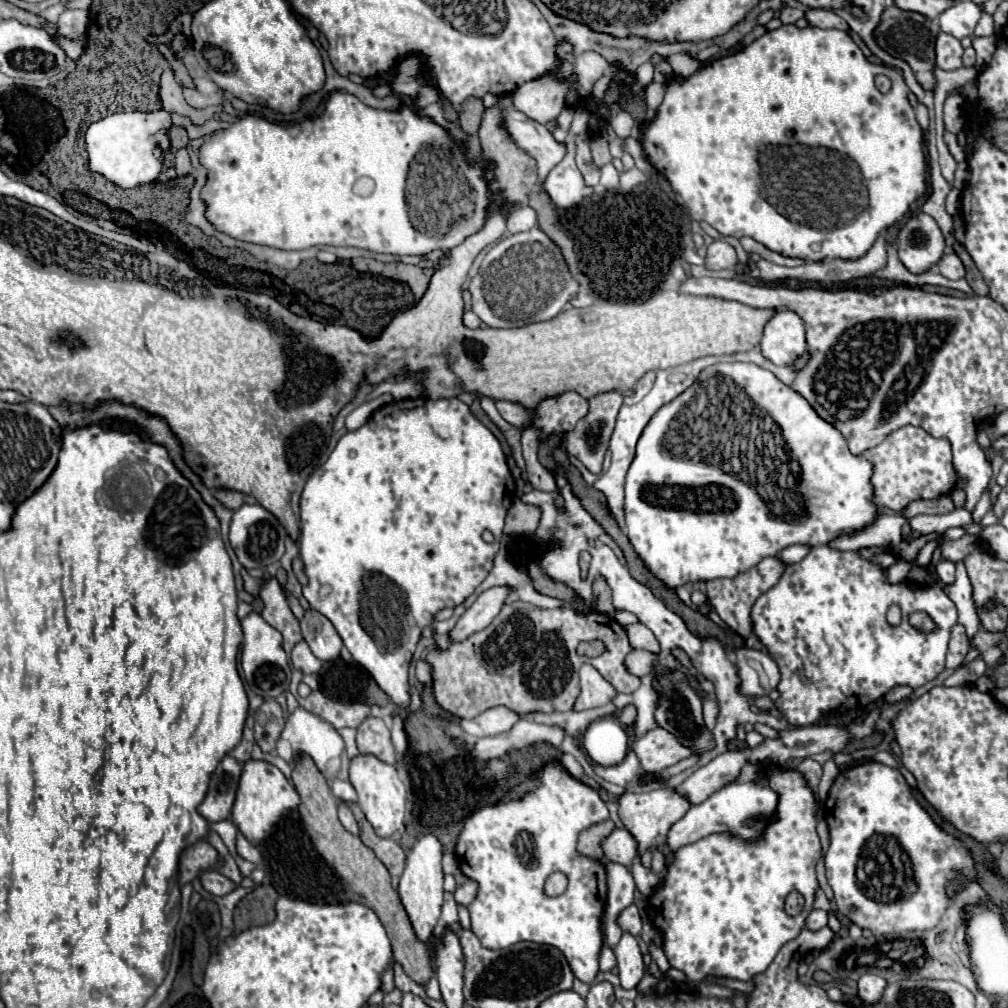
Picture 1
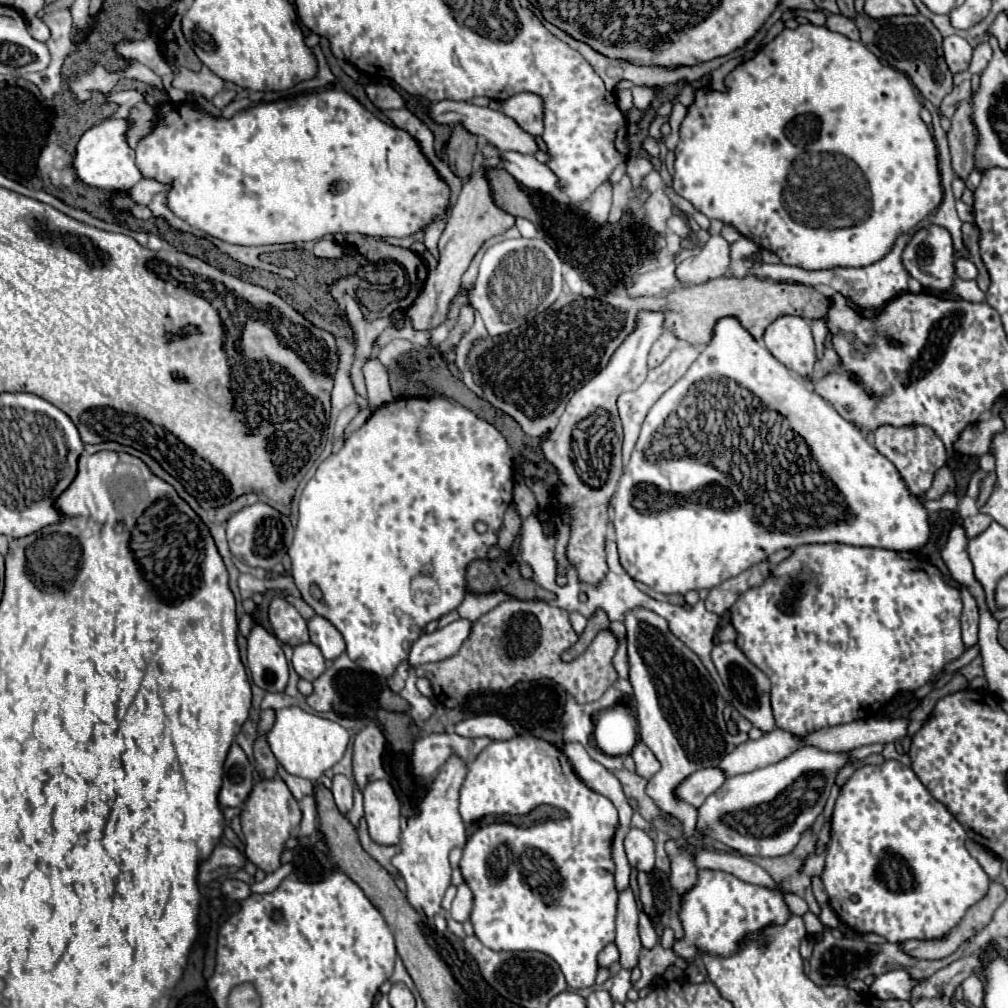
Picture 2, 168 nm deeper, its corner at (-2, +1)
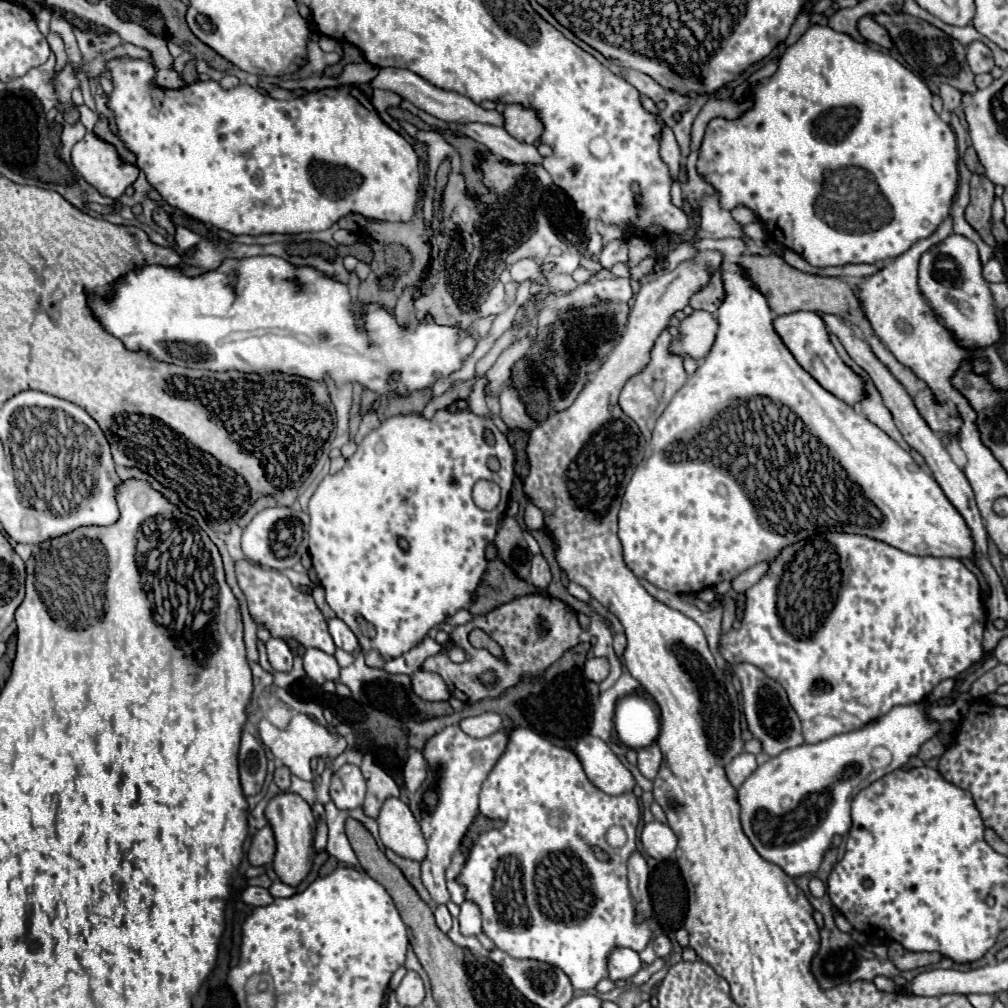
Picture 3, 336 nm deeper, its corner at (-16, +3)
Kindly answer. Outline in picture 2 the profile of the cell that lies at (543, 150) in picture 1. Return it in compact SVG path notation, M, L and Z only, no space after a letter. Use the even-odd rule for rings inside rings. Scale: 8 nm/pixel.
M442 100L430 106L430 116L440 122L440 124L454 124L454 122L462 122L466 130L470 130L472 134L484 138L488 144L500 148L502 152L520 152L520 154L530 154L534 156L540 148L536 144L536 138L532 134L528 134L518 122L514 122L510 116L506 116L504 112L496 112L492 108L480 108L468 102L452 102L452 100Z

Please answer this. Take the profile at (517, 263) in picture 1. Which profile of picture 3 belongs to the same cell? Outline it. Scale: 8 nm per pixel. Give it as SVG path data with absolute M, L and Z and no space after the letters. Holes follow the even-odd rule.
M522 258L522 260L514 262L514 264L510 264L510 272L512 272L512 280L518 280L518 282L524 282L528 278L540 278L540 282L550 280L550 278L542 276L536 258Z

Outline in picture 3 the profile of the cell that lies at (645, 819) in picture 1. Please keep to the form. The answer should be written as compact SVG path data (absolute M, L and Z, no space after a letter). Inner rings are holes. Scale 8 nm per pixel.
M742 752L742 754L738 754L738 756L728 764L728 768L726 768L728 780L732 780L732 784L738 788L756 768L758 768L756 756L754 756L754 754L748 754L748 752Z

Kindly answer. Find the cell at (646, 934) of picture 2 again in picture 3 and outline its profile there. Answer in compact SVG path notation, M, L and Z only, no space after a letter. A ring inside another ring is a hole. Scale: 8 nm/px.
M664 934L658 936L658 938L654 938L652 946L654 946L656 956L660 956L660 958L666 958L666 956L670 954L670 950L672 950L672 942L670 942L668 936L664 936Z

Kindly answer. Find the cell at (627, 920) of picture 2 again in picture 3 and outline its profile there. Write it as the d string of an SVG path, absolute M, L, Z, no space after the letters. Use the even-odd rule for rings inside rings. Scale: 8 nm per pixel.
M634 850L628 858L628 882L630 882L630 890L632 890L632 898L638 904L638 920L650 918L652 908L650 908L650 898L648 898L648 864L642 852Z

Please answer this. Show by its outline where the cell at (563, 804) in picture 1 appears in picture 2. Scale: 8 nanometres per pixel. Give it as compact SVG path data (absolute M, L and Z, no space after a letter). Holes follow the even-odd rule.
M516 736L512 740L494 740L474 762L468 764L466 778L460 788L460 816L462 818L482 818L488 814L528 814L540 804L568 812L566 818L546 820L542 824L522 828L508 822L494 822L478 828L466 842L460 860L460 870L474 892L472 926L478 940L490 950L538 950L554 958L568 986L588 988L596 982L598 954L614 940L616 934L616 904L618 892L614 888L614 864L610 838L618 824L616 806L602 794L590 790L572 768L564 772L556 758L566 760L566 754L554 744Z

